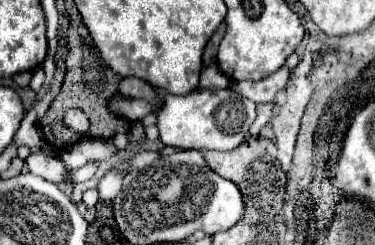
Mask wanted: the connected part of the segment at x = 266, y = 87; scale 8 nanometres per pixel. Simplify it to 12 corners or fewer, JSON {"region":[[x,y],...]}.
{"region":[[289,67],[269,79],[233,83],[233,89],[255,103],[273,103],[289,83]]}

